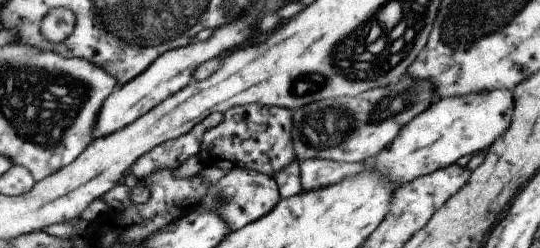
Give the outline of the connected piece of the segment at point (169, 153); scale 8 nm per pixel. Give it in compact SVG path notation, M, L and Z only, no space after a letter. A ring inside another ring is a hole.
M213 112L203 120L193 126L193 128L183 136L177 137L171 141L164 142L149 150L147 154L143 154L131 168L127 174L135 176L142 181L145 176L149 176L151 172L159 170L159 168L176 169L192 157L198 156L201 150L201 142L203 142L203 134L210 128L216 127L223 122L225 114Z

